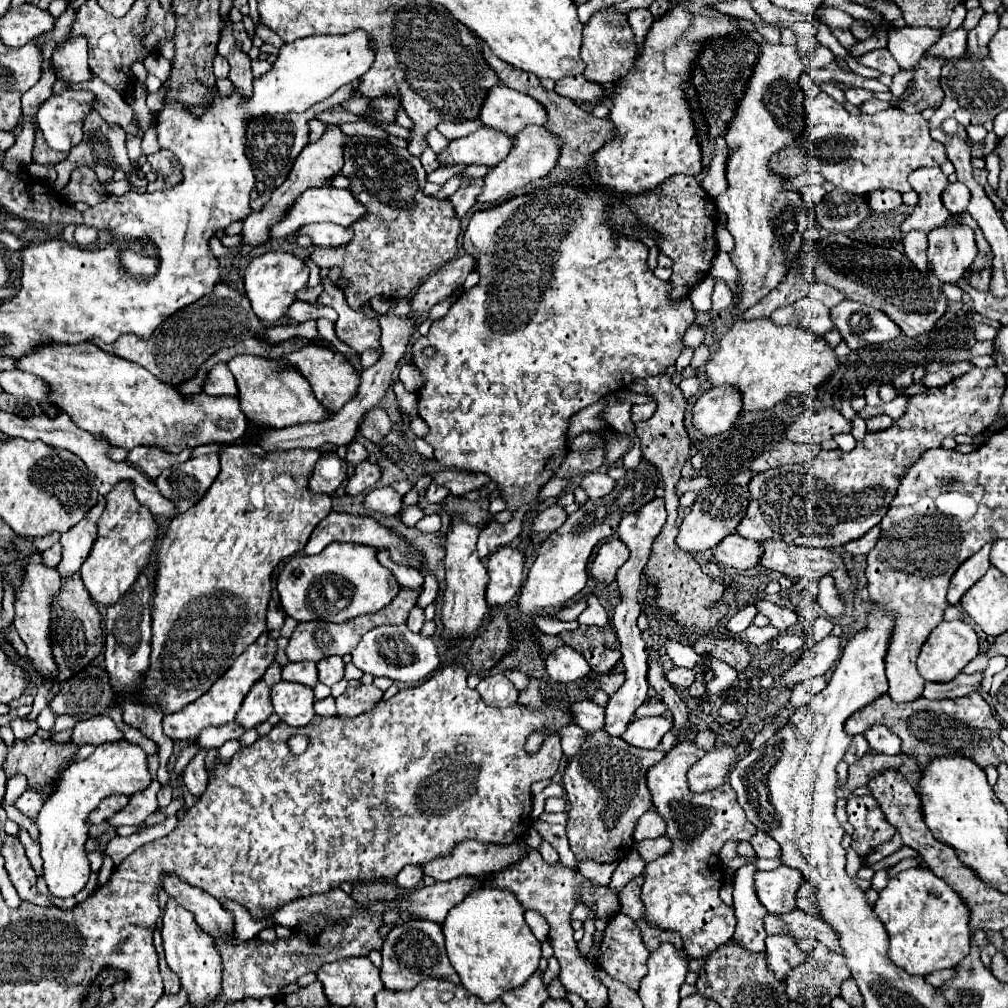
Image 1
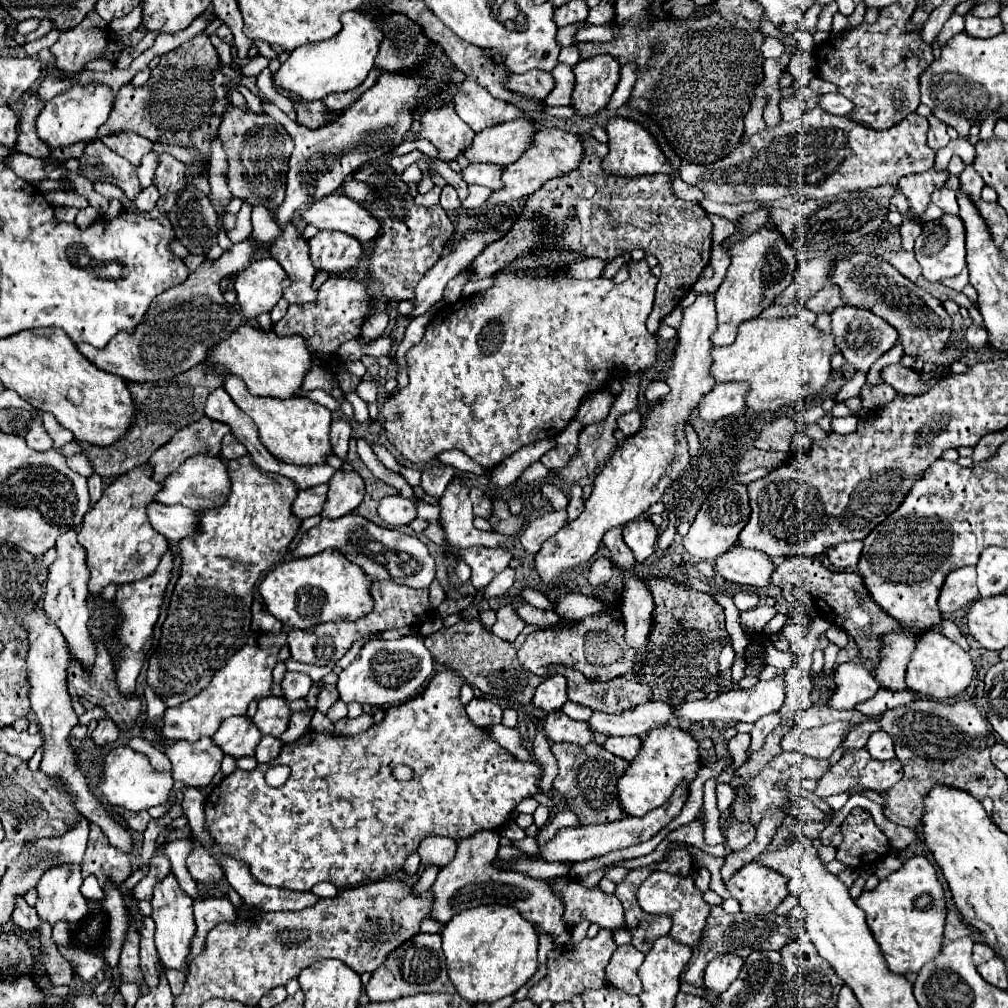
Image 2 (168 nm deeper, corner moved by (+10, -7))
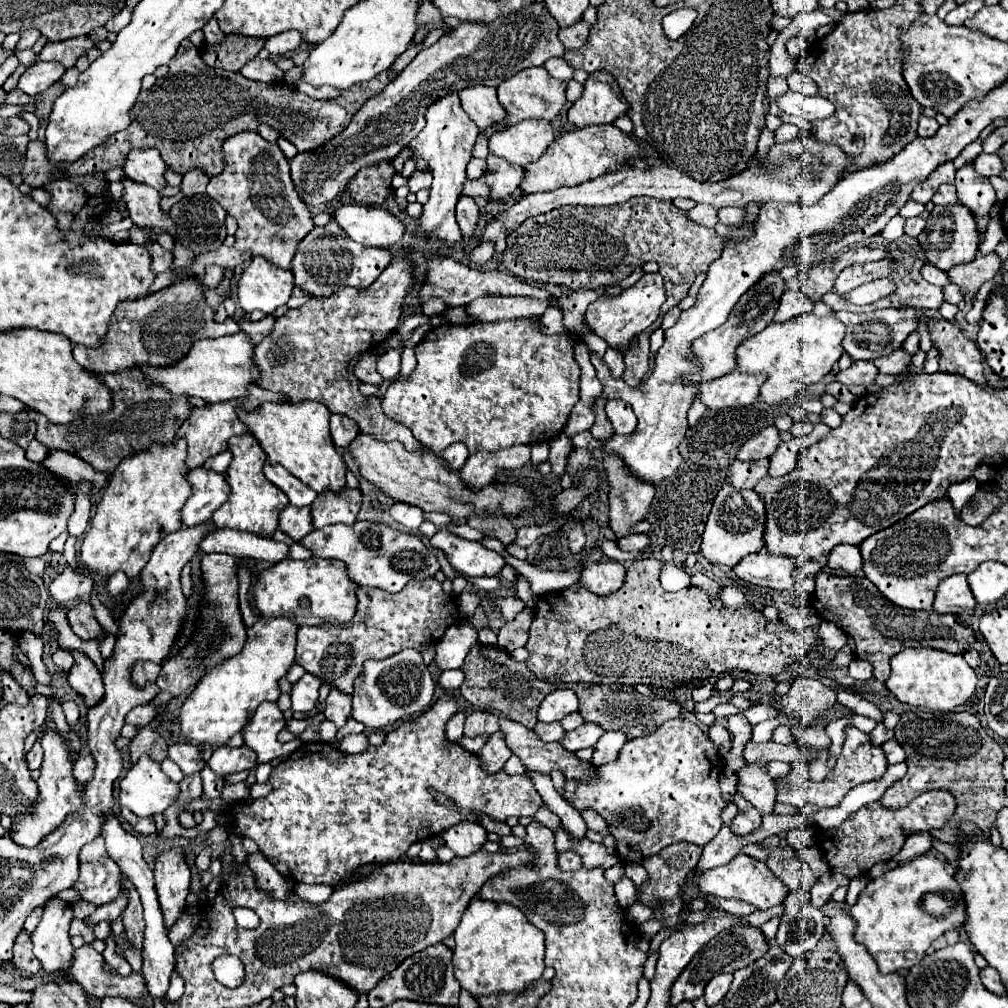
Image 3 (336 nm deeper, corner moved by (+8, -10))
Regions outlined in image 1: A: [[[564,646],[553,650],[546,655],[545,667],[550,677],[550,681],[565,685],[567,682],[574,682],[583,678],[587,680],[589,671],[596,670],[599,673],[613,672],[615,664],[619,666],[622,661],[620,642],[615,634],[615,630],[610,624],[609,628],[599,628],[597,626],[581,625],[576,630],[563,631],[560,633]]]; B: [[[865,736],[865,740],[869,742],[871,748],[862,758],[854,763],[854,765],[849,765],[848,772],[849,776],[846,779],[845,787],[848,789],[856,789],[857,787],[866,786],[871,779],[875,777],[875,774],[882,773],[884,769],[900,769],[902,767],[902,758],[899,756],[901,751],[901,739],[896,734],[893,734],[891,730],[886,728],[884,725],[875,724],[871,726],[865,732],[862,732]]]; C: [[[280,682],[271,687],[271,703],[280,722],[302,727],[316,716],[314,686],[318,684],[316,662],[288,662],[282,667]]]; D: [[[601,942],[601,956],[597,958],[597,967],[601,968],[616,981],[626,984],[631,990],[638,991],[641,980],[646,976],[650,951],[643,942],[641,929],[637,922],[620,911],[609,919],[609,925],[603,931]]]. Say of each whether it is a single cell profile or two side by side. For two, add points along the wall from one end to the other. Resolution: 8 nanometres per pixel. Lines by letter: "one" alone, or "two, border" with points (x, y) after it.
A: two, border (564, 645), (566, 644), (575, 649), (591, 668)
B: two, border (871, 749), (883, 754), (898, 755)
C: two, border (282, 680), (298, 682), (313, 688)
D: one

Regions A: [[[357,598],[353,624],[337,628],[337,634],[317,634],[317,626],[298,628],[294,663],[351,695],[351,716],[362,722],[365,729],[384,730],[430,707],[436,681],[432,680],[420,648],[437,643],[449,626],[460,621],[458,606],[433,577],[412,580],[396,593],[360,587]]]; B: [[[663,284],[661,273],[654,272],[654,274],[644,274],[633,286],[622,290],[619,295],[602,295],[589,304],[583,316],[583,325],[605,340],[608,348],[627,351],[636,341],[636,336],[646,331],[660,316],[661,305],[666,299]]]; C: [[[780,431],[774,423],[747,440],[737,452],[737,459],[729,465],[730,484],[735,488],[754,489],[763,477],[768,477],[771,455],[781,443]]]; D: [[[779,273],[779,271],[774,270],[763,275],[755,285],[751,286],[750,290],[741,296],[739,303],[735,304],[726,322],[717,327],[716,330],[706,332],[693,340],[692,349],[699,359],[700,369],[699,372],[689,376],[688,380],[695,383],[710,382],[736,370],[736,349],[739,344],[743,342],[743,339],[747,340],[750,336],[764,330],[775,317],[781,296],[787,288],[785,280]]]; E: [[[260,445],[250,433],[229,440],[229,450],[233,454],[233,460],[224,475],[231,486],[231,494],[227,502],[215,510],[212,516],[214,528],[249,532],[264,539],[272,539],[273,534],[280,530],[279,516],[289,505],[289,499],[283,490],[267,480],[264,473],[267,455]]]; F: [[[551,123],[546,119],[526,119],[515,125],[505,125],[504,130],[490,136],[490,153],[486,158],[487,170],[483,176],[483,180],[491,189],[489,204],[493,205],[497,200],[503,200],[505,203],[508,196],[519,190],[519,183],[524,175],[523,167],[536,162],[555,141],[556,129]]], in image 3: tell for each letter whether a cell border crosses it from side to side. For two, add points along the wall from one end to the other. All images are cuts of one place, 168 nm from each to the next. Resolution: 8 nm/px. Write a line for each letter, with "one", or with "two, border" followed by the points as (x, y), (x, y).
A: two, border (419, 649), (411, 646), (384, 658), (368, 658), (352, 681), (351, 694)
B: one
C: two, border (767, 458), (763, 457), (751, 461), (737, 459)
D: one
E: one
F: two, border (489, 153), (506, 160), (522, 167)

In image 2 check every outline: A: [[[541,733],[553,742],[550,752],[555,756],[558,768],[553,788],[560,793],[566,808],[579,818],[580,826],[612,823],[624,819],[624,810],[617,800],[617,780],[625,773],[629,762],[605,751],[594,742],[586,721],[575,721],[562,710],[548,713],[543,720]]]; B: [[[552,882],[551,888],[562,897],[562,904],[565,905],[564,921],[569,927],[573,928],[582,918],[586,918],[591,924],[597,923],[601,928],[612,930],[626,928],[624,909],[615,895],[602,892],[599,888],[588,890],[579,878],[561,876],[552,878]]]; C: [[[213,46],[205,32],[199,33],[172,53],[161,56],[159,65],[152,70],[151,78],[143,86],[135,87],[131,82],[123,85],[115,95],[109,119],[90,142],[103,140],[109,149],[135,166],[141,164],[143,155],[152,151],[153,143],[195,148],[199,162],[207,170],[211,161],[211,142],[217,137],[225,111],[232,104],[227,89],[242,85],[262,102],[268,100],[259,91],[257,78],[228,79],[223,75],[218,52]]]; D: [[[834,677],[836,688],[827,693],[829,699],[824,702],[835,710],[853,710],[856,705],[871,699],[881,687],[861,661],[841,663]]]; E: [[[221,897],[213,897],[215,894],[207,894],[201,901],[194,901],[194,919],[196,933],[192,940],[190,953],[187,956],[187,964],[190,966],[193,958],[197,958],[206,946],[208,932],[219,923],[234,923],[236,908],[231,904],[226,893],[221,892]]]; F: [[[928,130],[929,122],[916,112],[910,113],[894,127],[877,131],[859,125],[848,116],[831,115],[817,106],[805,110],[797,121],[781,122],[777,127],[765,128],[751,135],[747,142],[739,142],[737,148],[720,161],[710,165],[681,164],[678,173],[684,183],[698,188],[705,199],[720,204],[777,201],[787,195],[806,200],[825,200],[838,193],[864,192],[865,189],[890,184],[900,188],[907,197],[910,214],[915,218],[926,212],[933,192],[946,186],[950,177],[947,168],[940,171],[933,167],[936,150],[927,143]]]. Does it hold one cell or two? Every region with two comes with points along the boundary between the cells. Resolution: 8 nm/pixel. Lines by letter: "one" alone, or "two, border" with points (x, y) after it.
A: two, border (553, 742), (563, 741), (578, 745), (593, 742)
B: one
C: two, border (103, 139), (109, 134), (132, 131), (153, 142)
D: one
E: one
F: two, border (933, 167), (924, 171), (905, 174), (897, 182), (897, 186)

